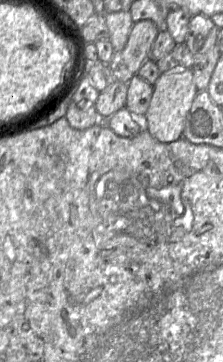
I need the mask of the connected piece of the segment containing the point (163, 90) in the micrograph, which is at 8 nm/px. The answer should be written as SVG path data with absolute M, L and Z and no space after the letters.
M173 68L161 73L153 85L153 94L143 119L143 129L162 143L179 140L183 135L186 116L196 97L196 88L193 73L189 68Z

